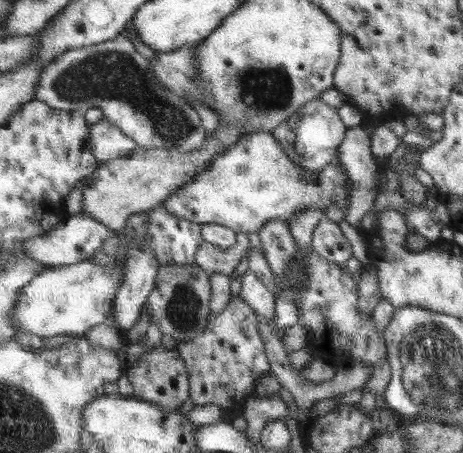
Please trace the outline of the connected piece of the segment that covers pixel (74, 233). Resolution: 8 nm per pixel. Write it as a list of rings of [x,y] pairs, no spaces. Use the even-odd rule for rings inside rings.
[[[80,213],[68,216],[67,221],[61,222],[56,230],[45,235],[45,237],[30,239],[25,242],[25,249],[29,256],[47,264],[47,267],[68,266],[88,259],[95,250],[99,250],[99,247],[107,241],[107,237],[111,237],[113,232],[103,223],[90,217],[89,214]]]

